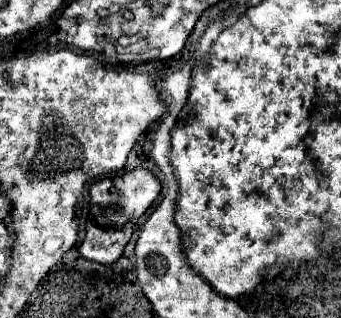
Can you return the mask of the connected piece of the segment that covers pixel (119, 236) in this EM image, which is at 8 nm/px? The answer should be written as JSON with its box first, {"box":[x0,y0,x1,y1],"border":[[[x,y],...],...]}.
{"box":[79,168,161,264],"border":[[[135,168],[119,180],[121,182],[111,182],[111,178],[105,178],[93,182],[89,188],[91,210],[87,220],[87,236],[79,246],[79,252],[83,254],[83,258],[99,264],[113,264],[123,254],[125,244],[131,240],[135,222],[145,214],[145,210],[155,202],[161,192],[161,182],[153,176],[153,172],[145,168]]]}

